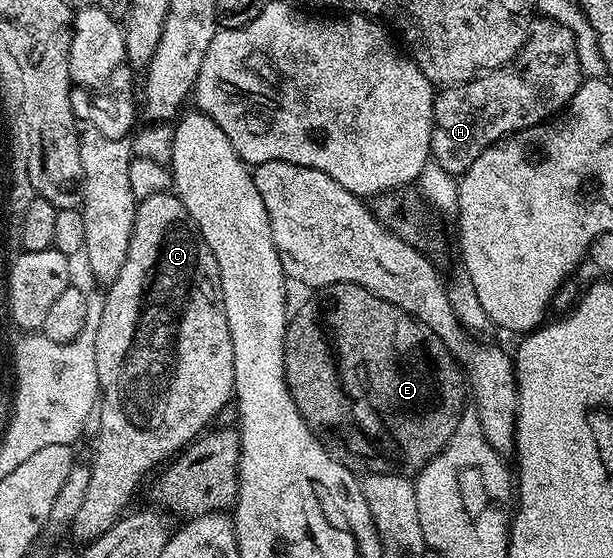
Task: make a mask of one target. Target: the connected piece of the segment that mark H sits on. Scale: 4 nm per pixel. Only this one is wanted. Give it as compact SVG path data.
M532 19L531 26L527 29L527 40L515 59L505 66L495 68L492 72L484 72L476 76L474 80L444 87L436 95L430 159L439 164L441 170L445 170L449 175L456 178L463 176L473 162L481 157L482 152L492 144L511 136L514 132L542 124L543 121L550 120L561 113L577 94L584 79L581 62L577 58L574 34L564 24L558 24L556 20Z

